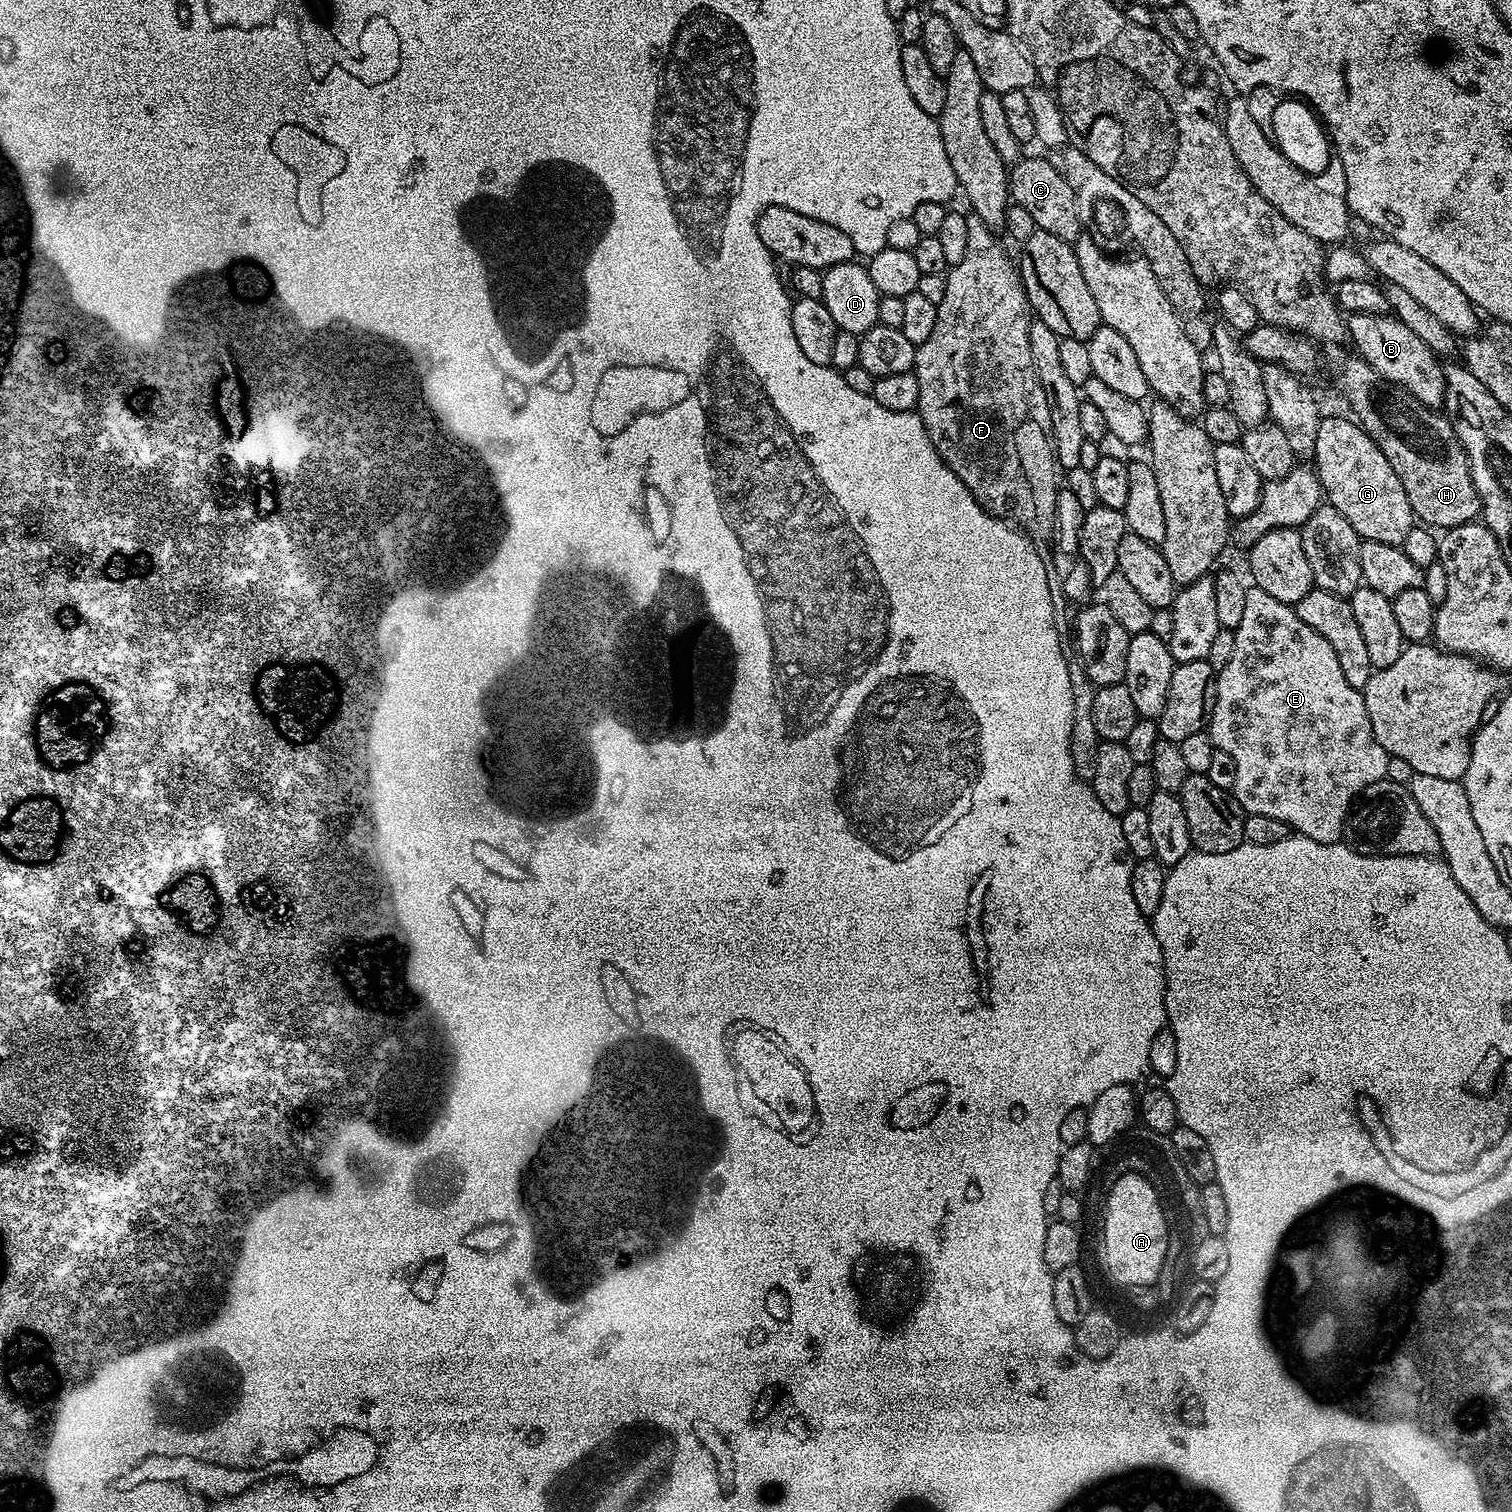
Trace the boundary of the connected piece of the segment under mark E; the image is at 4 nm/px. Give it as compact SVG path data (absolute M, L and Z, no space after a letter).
M1255 586L1249 587L1246 594L1246 607L1242 613L1242 622L1234 629L1234 654L1230 654L1230 662L1222 666L1216 673L1216 697L1214 710L1207 726L1207 733L1212 737L1216 747L1226 750L1230 758L1234 758L1234 767L1238 769L1238 778L1234 782L1232 792L1236 800L1244 807L1247 815L1266 814L1266 818L1274 818L1278 822L1288 825L1299 835L1314 838L1314 842L1335 844L1343 837L1344 824L1348 821L1348 812L1356 803L1356 798L1366 786L1387 777L1388 751L1374 738L1374 730L1370 726L1370 714L1366 714L1366 702L1363 691L1350 682L1346 682L1346 674L1342 674L1342 665L1338 662L1338 654L1334 654L1334 646L1318 634L1318 630L1310 630L1302 618L1298 618L1295 607L1286 602L1278 602L1278 598L1270 598L1266 590Z

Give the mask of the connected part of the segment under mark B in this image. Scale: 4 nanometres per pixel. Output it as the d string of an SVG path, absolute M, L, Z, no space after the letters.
M1352 314L1346 320L1346 332L1356 343L1355 355L1366 361L1389 384L1397 385L1427 408L1439 409L1444 402L1442 364L1430 346L1418 338L1392 314Z

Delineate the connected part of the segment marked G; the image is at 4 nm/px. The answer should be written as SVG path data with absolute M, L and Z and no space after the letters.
M1325 415L1318 426L1318 438L1314 453L1314 471L1320 480L1320 486L1327 503L1332 505L1350 526L1360 535L1361 540L1386 542L1387 544L1403 545L1406 534L1414 526L1412 507L1408 501L1406 490L1402 490L1402 482L1398 482L1398 474L1394 474L1394 466L1386 462L1386 454L1378 450L1376 443L1366 434L1355 419L1344 416Z

